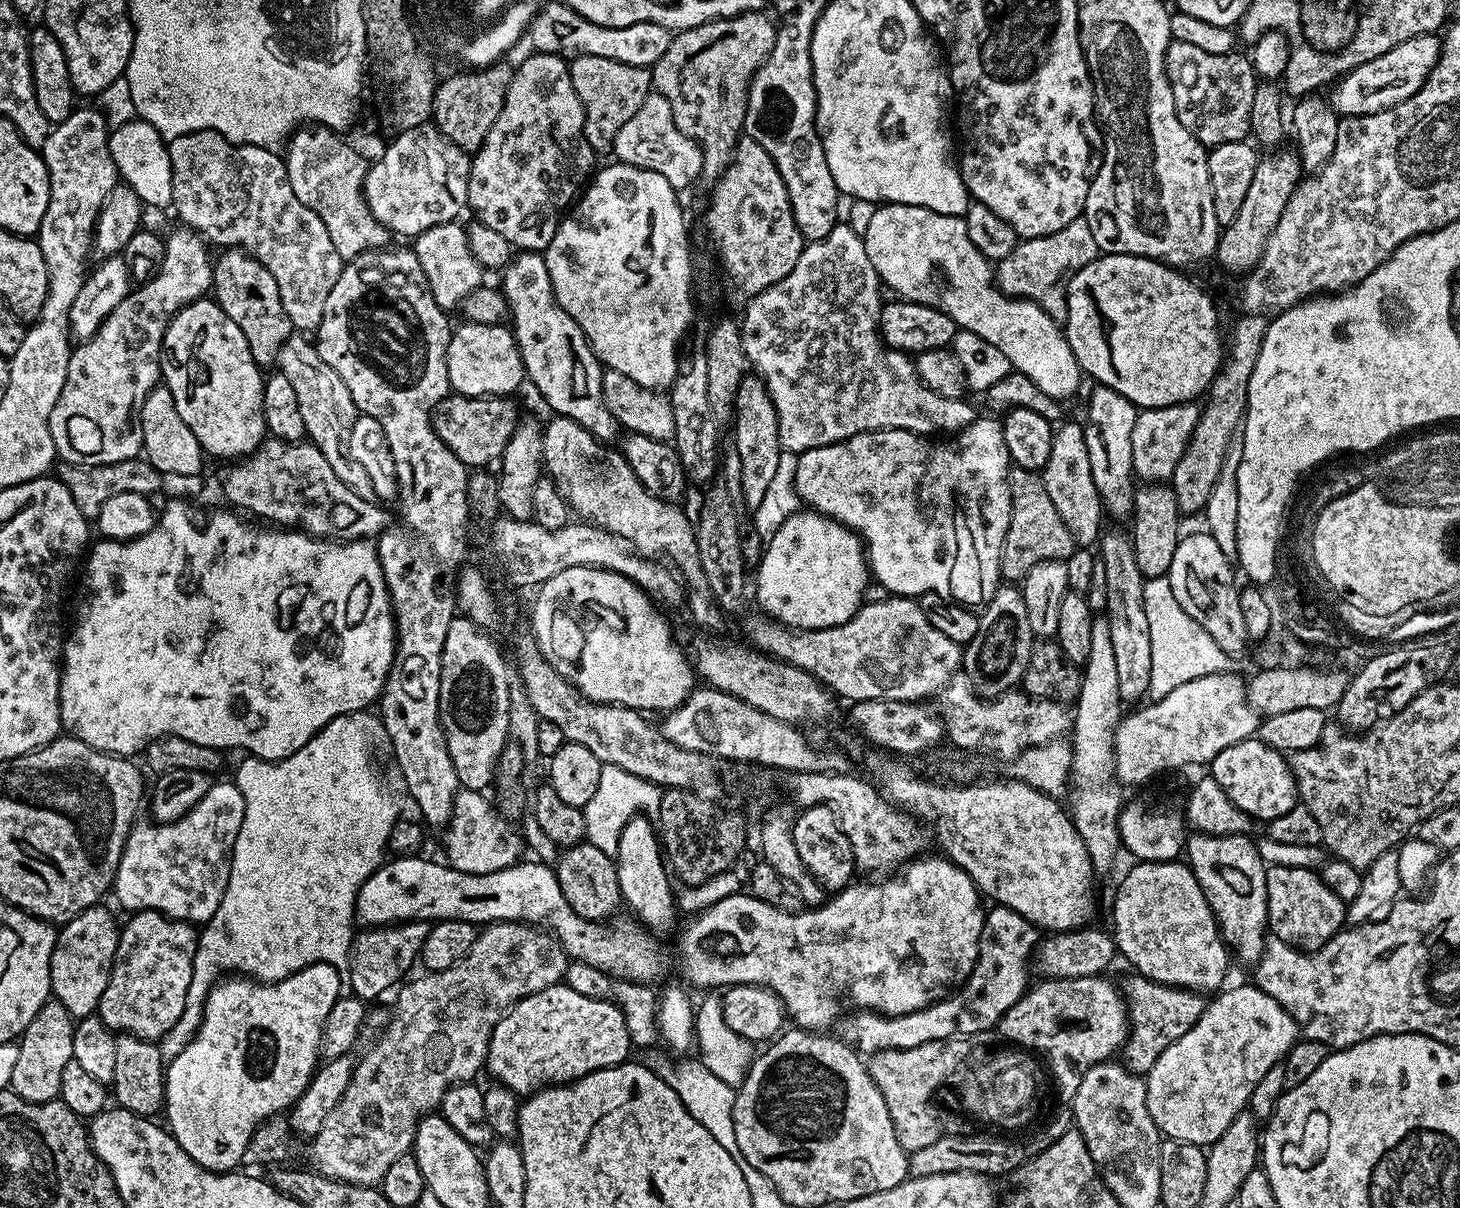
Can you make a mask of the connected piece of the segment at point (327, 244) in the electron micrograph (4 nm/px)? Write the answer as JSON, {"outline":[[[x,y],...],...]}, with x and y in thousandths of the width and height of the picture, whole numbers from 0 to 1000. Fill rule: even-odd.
{"outline":[[[131,109],[127,113],[119,114],[115,119],[115,127],[116,127],[118,153],[119,154],[118,172],[126,181],[124,183],[132,192],[137,193],[140,200],[145,200],[146,203],[147,203],[147,201],[153,202],[151,204],[156,207],[166,207],[177,217],[179,217],[179,220],[182,220],[182,224],[185,224],[185,227],[188,227],[188,233],[190,233],[190,243],[193,247],[193,253],[196,253],[196,260],[199,263],[201,272],[208,276],[216,276],[217,270],[221,267],[221,260],[223,257],[223,247],[226,247],[226,240],[229,240],[229,233],[232,233],[233,229],[234,216],[232,207],[229,207],[229,200],[226,200],[226,194],[223,194],[223,187],[221,187],[221,180],[218,180],[218,177],[215,174],[212,174],[212,171],[207,171],[207,167],[204,167],[204,161],[201,161],[201,156],[199,154],[197,135],[192,130],[191,132],[188,129],[190,127],[186,123],[177,123],[173,119],[158,119],[154,113],[151,113],[148,109]]]}

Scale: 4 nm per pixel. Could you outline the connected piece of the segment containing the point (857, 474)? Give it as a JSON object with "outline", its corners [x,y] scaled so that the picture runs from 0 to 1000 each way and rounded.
{"outline":[[[669,346],[666,351],[654,358],[653,363],[649,363],[647,368],[643,368],[643,363],[629,361],[623,356],[601,356],[601,358],[591,358],[585,359],[585,363],[577,364],[576,368],[566,368],[555,371],[547,375],[545,378],[545,409],[549,415],[551,414],[554,421],[558,422],[562,427],[568,427],[575,434],[579,434],[587,444],[590,445],[593,454],[595,469],[599,483],[605,485],[606,491],[620,495],[629,495],[635,490],[643,493],[648,493],[650,497],[661,502],[673,502],[682,493],[683,487],[686,486],[685,459],[686,449],[689,445],[689,439],[692,435],[692,399],[690,392],[692,382],[689,373],[689,363],[686,363],[686,349],[674,348]]]}

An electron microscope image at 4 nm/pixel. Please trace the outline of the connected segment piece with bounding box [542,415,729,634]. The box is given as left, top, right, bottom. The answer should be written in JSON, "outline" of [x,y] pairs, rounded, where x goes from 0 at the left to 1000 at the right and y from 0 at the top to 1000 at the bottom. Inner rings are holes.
{"outline":[[[379,344],[378,349],[372,352],[373,359],[373,383],[375,393],[381,398],[384,404],[386,413],[389,415],[391,423],[395,424],[395,428],[405,432],[410,437],[425,445],[428,450],[431,451],[434,457],[447,464],[457,465],[464,474],[470,488],[470,503],[474,506],[474,513],[479,520],[483,520],[485,525],[496,525],[499,520],[499,511],[494,507],[488,493],[486,485],[484,482],[484,475],[481,472],[481,465],[478,462],[478,449],[477,448],[477,438],[475,431],[471,431],[470,425],[466,421],[466,418],[463,416],[451,414],[448,409],[445,409],[437,399],[437,396],[428,384],[427,378],[424,373],[422,374],[416,367],[412,366],[408,361],[405,361],[396,349],[393,349],[387,344]]]}

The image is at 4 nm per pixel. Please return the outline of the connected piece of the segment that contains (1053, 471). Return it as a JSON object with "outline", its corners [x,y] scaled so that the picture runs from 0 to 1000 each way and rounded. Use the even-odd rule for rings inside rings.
{"outline":[[[728,351],[721,357],[719,382],[716,382],[714,388],[716,409],[719,409],[725,422],[725,429],[730,432],[730,439],[733,439],[738,452],[748,452],[755,443],[753,432],[757,430],[758,425],[749,402],[749,392],[747,392],[747,376],[744,376],[742,351]]]}

